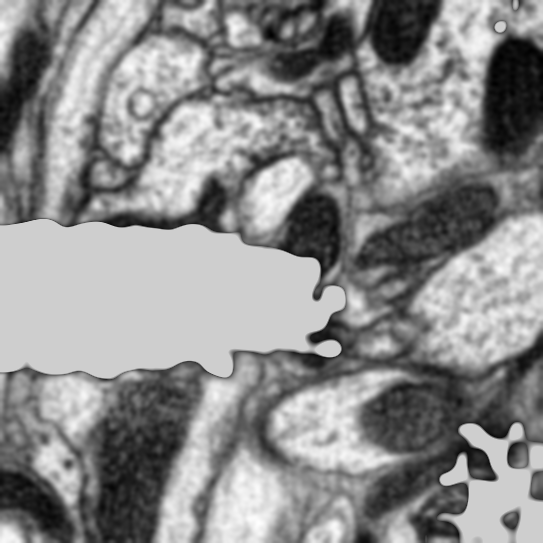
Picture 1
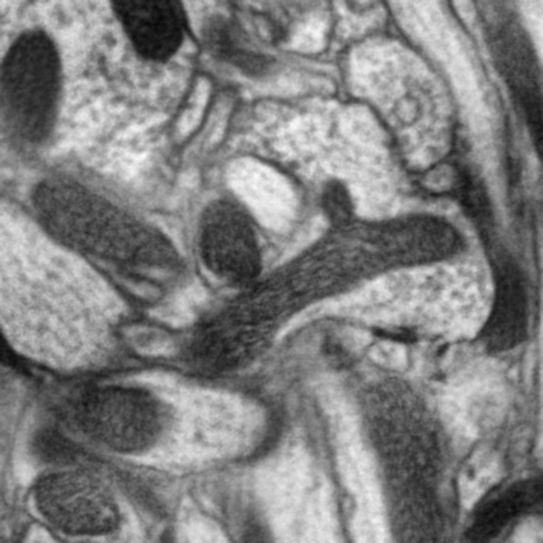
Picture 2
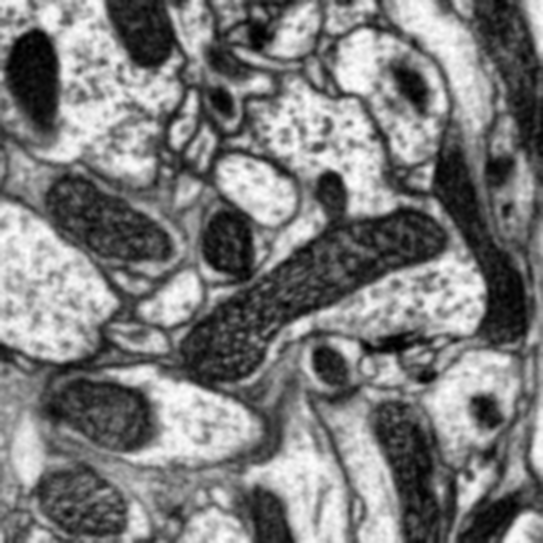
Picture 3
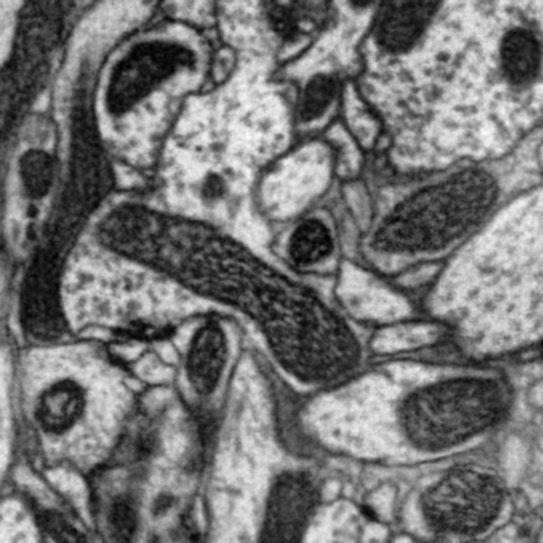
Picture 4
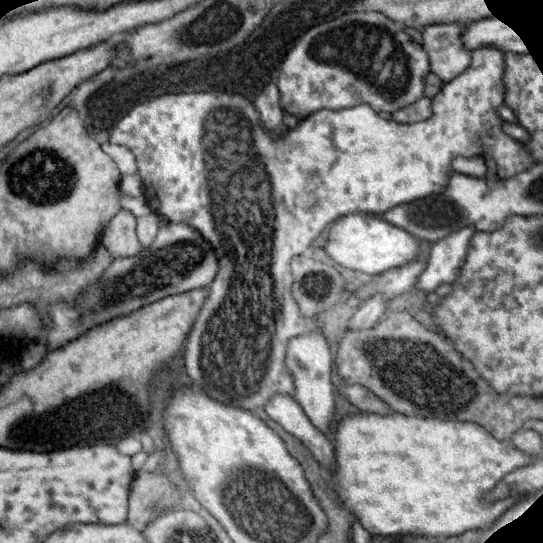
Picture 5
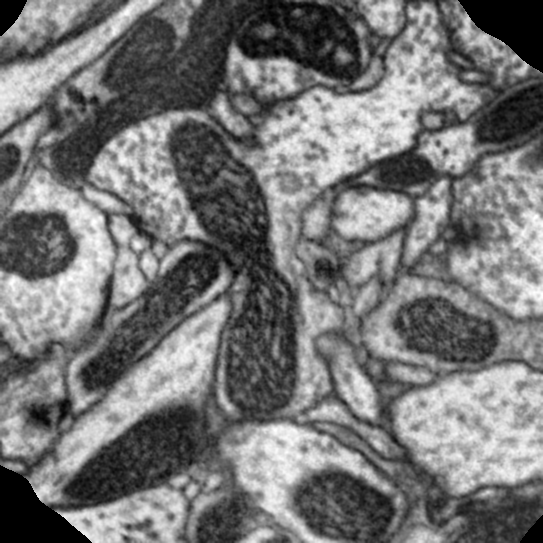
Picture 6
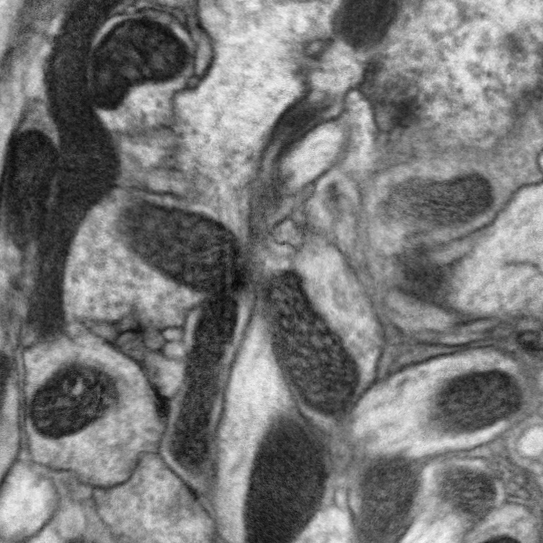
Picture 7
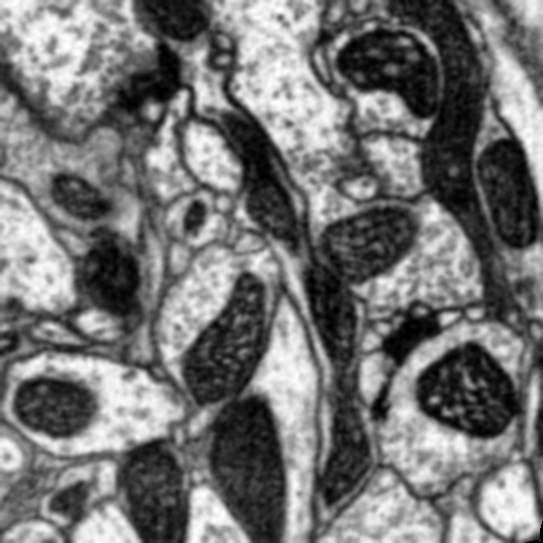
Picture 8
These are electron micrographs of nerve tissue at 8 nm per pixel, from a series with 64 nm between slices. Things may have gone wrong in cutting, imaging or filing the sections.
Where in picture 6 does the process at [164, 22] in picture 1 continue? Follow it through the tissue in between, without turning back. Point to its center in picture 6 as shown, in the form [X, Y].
[381, 8]

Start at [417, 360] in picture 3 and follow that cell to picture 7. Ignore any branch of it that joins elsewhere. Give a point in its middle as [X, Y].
[151, 338]

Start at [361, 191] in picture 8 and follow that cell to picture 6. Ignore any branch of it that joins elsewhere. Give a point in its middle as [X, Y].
[236, 125]

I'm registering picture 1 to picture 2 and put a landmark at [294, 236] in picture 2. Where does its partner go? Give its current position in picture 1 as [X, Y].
[251, 232]

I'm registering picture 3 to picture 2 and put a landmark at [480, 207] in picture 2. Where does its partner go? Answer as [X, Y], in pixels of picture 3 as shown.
[466, 207]

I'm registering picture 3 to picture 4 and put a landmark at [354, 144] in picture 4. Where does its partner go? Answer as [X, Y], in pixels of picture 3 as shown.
[187, 150]

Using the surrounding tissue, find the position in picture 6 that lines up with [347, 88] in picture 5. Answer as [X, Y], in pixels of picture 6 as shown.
[295, 73]

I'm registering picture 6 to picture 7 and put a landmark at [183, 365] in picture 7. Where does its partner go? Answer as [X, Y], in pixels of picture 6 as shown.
[148, 284]

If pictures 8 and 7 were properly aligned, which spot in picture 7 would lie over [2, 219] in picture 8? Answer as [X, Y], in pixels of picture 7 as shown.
[540, 222]

